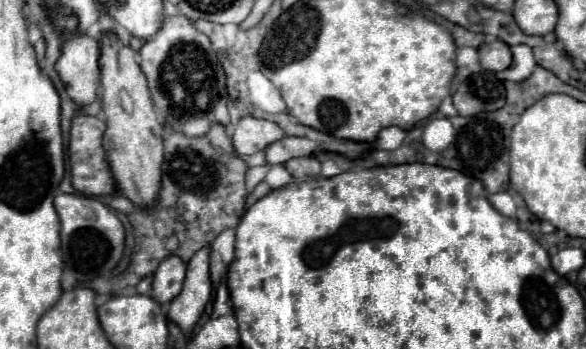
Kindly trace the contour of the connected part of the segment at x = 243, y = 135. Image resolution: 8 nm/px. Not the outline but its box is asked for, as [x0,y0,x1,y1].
[232,117,284,155]

